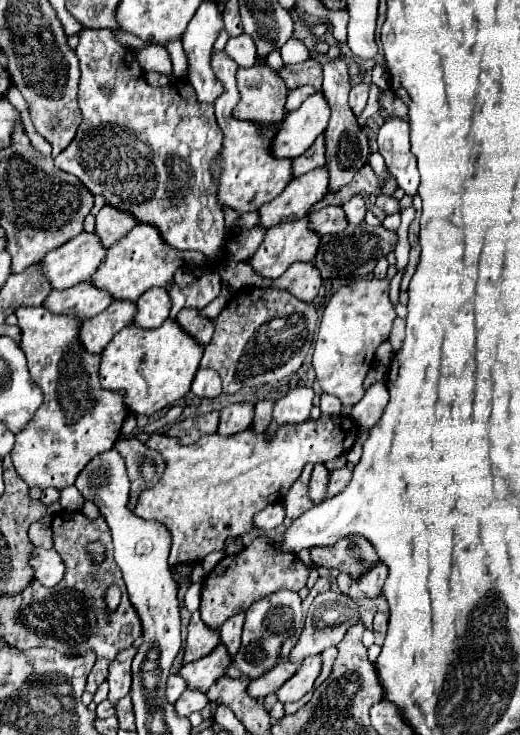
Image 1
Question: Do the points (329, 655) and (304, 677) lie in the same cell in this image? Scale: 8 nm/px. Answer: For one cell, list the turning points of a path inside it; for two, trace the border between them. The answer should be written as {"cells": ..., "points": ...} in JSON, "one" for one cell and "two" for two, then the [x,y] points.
{"cells":"two","points":[[312,690],[314,683],[317,680],[317,677],[319,676],[322,669],[321,655]]}

